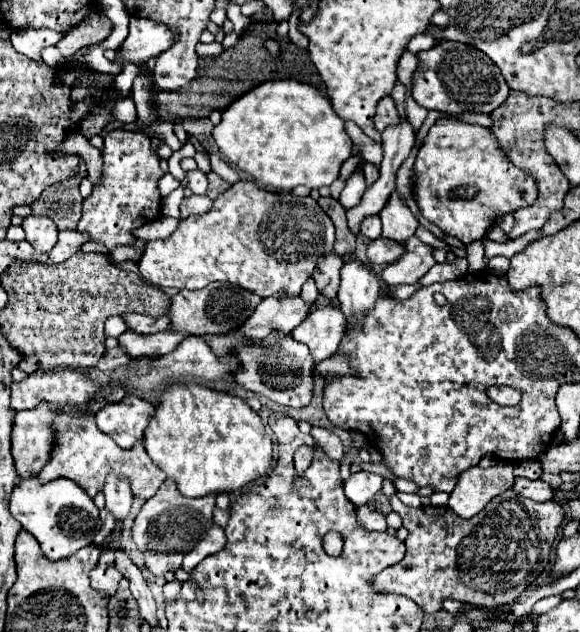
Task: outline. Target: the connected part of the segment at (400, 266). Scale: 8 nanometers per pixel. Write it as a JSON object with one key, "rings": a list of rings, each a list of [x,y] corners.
{"rings":[[[411,236],[407,240],[407,252],[395,264],[389,264],[383,270],[381,280],[387,286],[415,284],[435,264],[437,264],[437,260],[433,258],[433,248],[427,246],[427,244],[423,244],[423,242],[419,242],[419,238]]]}

